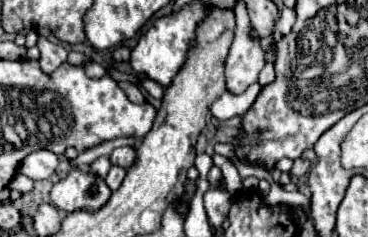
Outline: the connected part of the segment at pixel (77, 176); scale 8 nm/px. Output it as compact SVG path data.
M74 167L64 179L60 179L52 191L50 199L52 203L70 213L70 211L98 211L108 199L110 199L110 189L102 181L102 177L94 173L84 173L78 167Z

